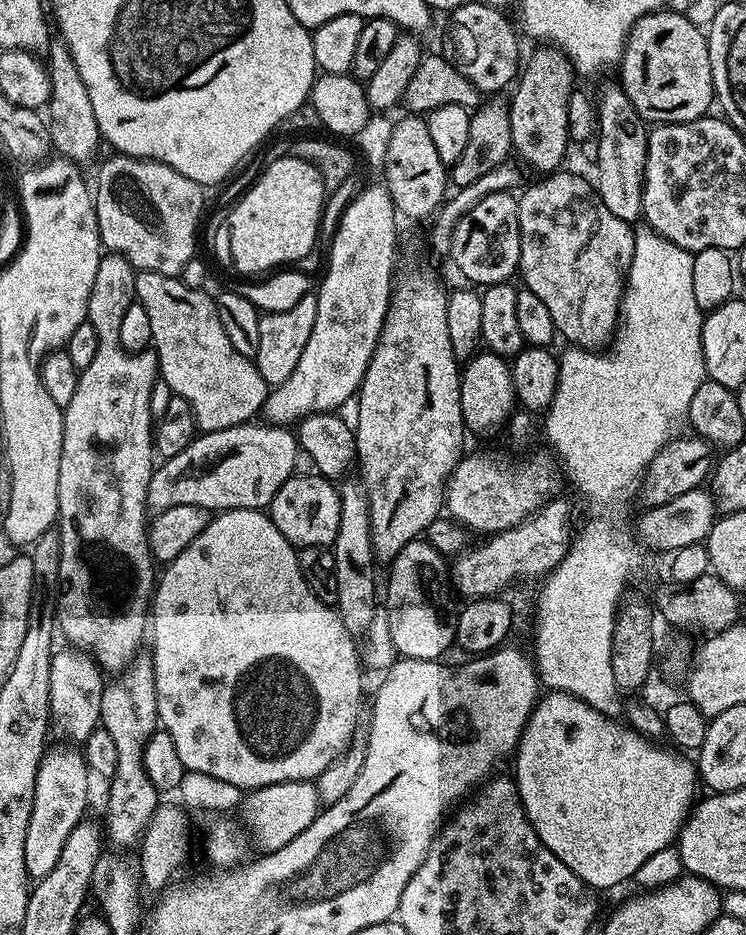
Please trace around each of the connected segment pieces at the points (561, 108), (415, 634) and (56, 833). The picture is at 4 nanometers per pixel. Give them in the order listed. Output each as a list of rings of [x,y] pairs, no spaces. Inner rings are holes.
[[[537,47],[532,57],[527,57],[512,92],[512,104],[507,105],[510,118],[512,152],[520,155],[536,174],[551,174],[561,167],[568,152],[568,99],[574,91],[572,64],[559,49]]]
[[[417,538],[403,548],[398,555],[390,561],[388,572],[388,593],[382,596],[382,611],[388,616],[388,629],[390,642],[394,646],[397,657],[405,660],[440,660],[443,652],[453,647],[456,638],[456,629],[453,621],[448,620],[448,612],[444,603],[448,596],[444,593],[444,580],[446,584],[446,560],[434,546],[430,546],[427,539]]]
[[[65,748],[62,752],[45,751],[40,760],[38,774],[34,782],[34,806],[30,810],[30,826],[26,830],[26,870],[33,881],[46,878],[50,870],[54,870],[58,857],[62,855],[62,846],[66,846],[66,838],[70,838],[70,830],[85,819],[84,811],[88,808],[88,780],[90,773],[84,761],[83,751]]]

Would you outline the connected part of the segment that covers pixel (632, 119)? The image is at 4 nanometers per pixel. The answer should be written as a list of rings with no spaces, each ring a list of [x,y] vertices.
[[[618,84],[606,87],[596,102],[596,181],[597,196],[610,214],[628,223],[635,223],[641,217],[641,190],[644,180],[645,150],[647,139],[645,131],[638,130],[640,119],[633,103]]]

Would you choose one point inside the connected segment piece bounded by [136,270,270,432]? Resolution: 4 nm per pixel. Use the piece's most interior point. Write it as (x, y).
(224, 388)

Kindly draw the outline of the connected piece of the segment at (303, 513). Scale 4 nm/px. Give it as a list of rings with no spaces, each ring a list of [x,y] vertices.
[[[319,474],[300,475],[291,476],[280,487],[278,494],[274,494],[270,505],[274,526],[278,526],[278,530],[291,544],[300,548],[335,545],[340,521],[340,494],[337,485]]]

